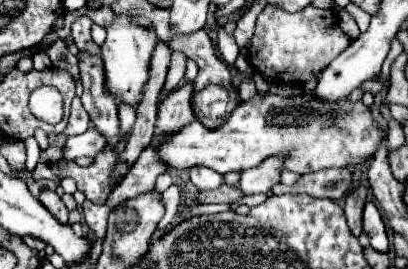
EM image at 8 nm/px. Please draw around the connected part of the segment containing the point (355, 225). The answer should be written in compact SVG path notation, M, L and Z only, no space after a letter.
M358 187L356 191L352 191L352 195L346 197L346 219L350 225L350 231L354 237L362 235L362 211L364 211L364 203L366 203L366 189Z

